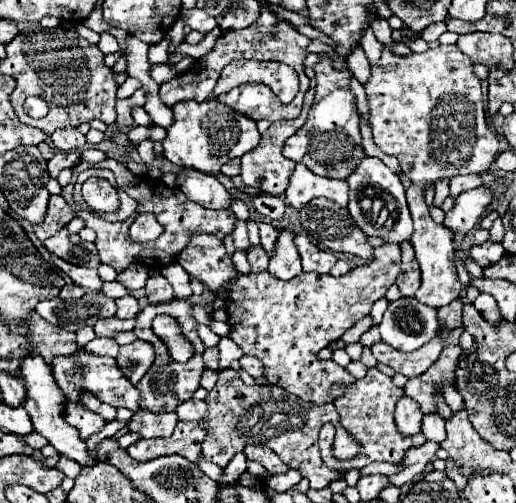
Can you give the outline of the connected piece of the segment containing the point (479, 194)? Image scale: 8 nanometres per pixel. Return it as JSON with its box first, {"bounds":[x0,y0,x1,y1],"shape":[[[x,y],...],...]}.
{"bounds":[443,186,491,234],"shape":[[[479,186],[475,190],[461,192],[455,200],[455,206],[451,212],[445,214],[443,226],[449,228],[453,234],[467,234],[479,220],[479,216],[485,212],[485,208],[491,204],[491,190],[485,186]]]}

